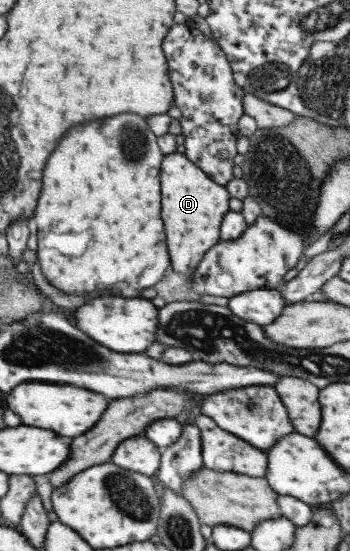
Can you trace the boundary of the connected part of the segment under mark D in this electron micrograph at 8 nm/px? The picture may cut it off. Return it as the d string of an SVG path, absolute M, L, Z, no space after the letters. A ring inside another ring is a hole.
M167 154L161 161L163 181L161 181L161 219L167 221L167 235L171 245L173 267L179 273L194 276L197 265L202 263L205 253L215 247L221 237L221 223L225 214L231 211L227 186L213 181L206 170L201 169L186 154Z

